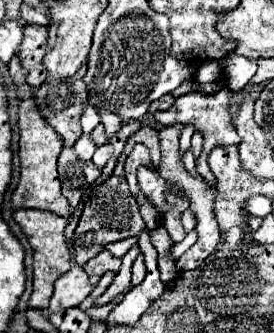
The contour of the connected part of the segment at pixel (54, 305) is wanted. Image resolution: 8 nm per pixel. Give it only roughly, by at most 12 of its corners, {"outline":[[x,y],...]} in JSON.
{"outline":[[75,265],[55,281],[49,311],[77,307],[91,283]]}

